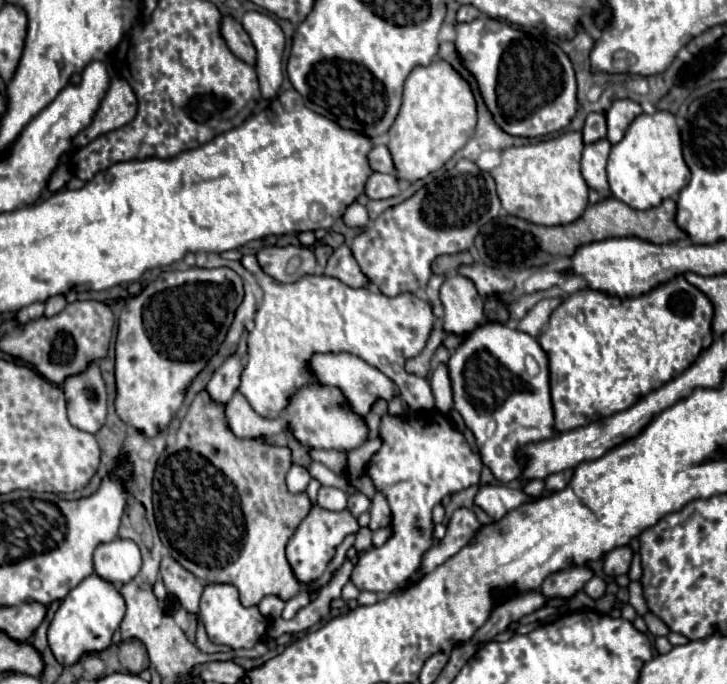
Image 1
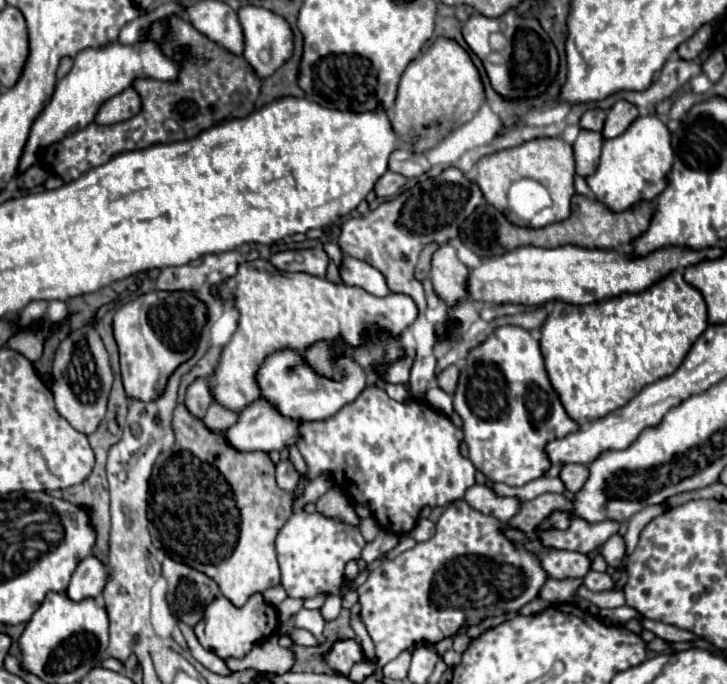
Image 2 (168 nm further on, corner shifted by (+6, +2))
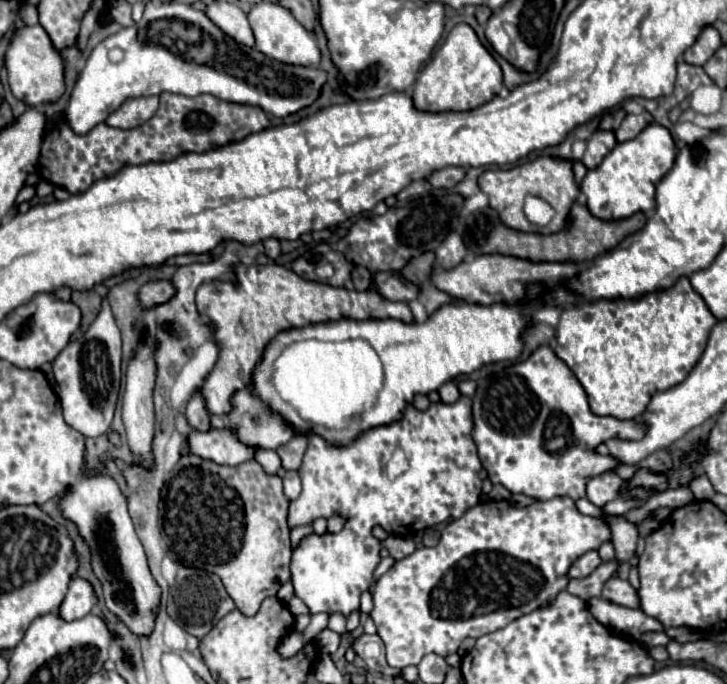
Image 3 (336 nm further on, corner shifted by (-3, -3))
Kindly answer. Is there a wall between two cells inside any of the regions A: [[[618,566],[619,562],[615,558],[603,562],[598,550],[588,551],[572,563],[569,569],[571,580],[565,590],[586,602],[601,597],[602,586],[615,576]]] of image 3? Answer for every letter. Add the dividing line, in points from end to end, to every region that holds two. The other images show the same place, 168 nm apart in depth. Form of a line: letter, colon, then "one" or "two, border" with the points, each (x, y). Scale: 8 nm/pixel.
A: two, border (602, 562), (587, 575), (571, 578)

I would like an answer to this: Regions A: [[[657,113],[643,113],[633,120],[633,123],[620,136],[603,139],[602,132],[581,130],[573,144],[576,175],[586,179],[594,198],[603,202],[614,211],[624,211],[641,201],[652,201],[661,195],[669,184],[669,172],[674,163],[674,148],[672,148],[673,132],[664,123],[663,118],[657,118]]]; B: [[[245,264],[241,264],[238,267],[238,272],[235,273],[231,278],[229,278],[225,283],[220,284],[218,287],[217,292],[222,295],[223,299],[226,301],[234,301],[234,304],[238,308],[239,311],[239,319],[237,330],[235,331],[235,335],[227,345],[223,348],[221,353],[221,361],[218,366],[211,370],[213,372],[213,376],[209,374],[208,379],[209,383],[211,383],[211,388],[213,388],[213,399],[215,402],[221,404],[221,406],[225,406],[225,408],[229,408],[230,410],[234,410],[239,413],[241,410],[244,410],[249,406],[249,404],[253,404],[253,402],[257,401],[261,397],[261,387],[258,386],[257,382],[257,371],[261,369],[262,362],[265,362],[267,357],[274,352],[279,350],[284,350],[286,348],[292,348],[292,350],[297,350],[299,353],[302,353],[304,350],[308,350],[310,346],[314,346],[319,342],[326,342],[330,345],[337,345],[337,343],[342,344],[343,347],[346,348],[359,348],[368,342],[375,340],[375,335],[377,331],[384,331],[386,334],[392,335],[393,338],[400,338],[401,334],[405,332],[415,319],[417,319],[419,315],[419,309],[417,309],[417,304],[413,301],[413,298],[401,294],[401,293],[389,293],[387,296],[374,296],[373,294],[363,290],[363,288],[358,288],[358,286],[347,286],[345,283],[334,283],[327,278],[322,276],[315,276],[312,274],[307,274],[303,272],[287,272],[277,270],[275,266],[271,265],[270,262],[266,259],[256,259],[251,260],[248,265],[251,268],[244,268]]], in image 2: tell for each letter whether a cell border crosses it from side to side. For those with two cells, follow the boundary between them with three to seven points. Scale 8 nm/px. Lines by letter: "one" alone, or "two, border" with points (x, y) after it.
A: two, border (604, 139), (596, 168), (585, 178)
B: one

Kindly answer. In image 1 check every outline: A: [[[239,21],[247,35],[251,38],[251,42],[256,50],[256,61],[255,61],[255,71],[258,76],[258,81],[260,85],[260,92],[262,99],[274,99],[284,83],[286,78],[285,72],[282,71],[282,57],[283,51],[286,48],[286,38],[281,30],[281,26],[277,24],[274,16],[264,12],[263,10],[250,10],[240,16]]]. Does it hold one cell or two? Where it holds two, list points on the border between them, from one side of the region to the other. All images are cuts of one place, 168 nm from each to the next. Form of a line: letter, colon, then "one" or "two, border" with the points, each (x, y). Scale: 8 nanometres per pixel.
A: one

